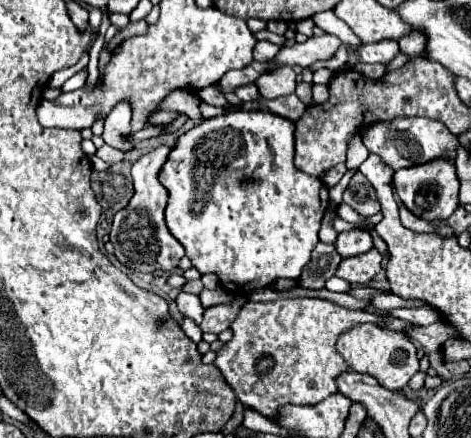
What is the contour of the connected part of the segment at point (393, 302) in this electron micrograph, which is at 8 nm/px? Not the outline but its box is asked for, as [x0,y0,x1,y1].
[370,293,428,311]

